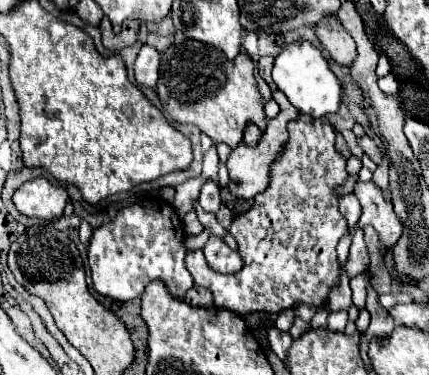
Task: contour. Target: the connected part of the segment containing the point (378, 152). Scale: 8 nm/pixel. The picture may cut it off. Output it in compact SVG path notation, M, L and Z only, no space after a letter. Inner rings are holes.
M364 136L364 138L360 138L360 146L364 148L364 152L376 162L376 164L380 164L382 162L382 156L384 156L384 152L382 152L382 148L380 148L380 144L378 142L374 142L370 136Z

